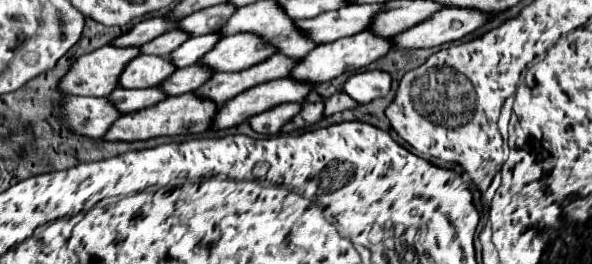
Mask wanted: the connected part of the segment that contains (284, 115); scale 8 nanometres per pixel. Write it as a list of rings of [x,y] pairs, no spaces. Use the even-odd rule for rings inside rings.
[[[283,103],[279,107],[273,107],[269,111],[253,115],[249,119],[249,125],[255,133],[277,135],[279,129],[299,113],[299,107],[301,107],[301,103]]]

